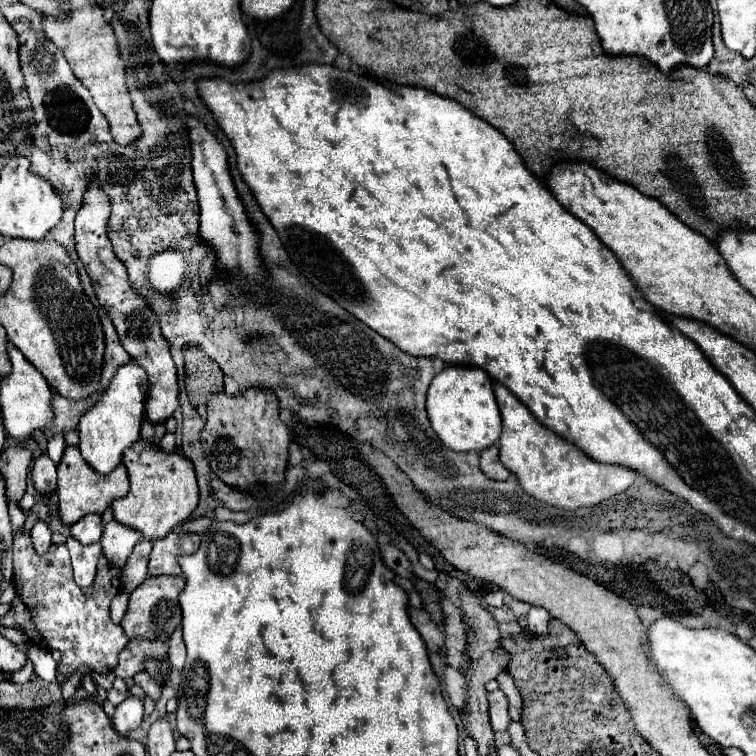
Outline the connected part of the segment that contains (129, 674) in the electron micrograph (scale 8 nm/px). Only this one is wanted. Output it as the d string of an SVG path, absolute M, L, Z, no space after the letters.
M141 638L129 640L129 644L119 654L119 664L115 668L115 674L124 680L133 678L137 672L144 669L147 660L157 660L159 674L167 676L167 672L171 670L167 642L163 642L163 640L151 642L151 640L141 640Z

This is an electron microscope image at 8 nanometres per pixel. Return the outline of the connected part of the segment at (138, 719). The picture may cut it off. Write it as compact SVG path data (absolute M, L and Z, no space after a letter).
M129 696L125 698L113 716L113 728L125 736L127 732L139 728L139 724L143 722L143 702L137 696Z

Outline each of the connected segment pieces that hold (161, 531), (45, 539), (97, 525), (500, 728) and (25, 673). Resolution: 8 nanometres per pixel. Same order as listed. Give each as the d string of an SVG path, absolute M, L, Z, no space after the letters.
M139 440L123 452L123 464L127 466L131 490L127 496L113 500L115 520L139 530L145 538L155 540L171 532L179 522L189 520L199 504L199 488L195 468L189 458L179 452L163 452L159 444Z
M37 522L31 528L31 538L33 538L33 548L39 554L45 554L47 548L51 546L51 530L49 530L49 526L45 522Z
M97 512L83 516L83 520L71 526L71 536L75 536L81 544L99 542L101 534L103 534L103 524L101 524L101 514Z
M495 690L487 694L489 703L489 717L491 727L494 732L503 732L507 730L507 724L511 722L509 712L507 712L507 698L503 696L503 692Z
M31 660L21 668L21 670L17 670L17 672L3 672L11 682L15 682L15 684L25 684L29 678L31 678L31 674L33 674L33 664L31 664Z

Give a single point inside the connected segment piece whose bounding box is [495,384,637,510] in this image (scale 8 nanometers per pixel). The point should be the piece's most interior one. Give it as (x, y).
(551, 470)

